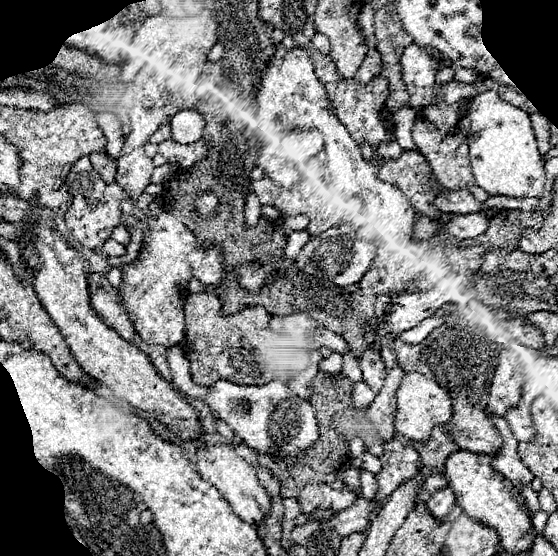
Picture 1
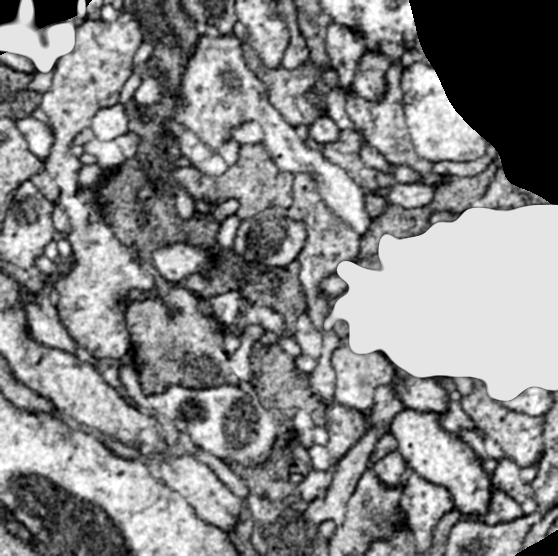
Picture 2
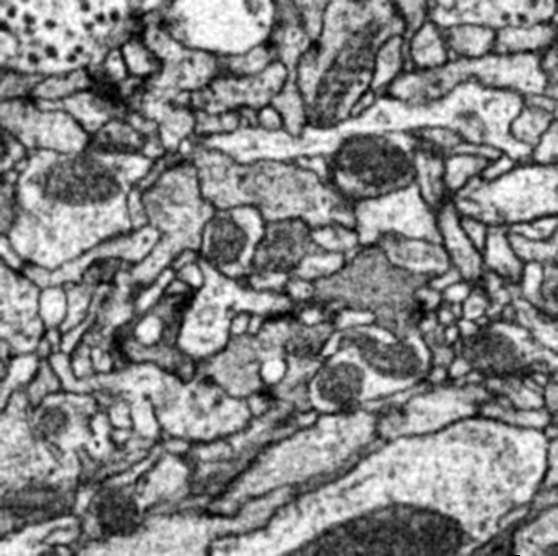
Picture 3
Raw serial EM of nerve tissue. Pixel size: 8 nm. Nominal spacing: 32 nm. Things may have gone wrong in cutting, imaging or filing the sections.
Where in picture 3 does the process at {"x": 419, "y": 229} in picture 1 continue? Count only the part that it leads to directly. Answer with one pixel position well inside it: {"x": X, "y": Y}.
{"x": 269, "y": 119}

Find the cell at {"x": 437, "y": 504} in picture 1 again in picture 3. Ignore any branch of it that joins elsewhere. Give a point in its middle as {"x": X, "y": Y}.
{"x": 497, "y": 255}

